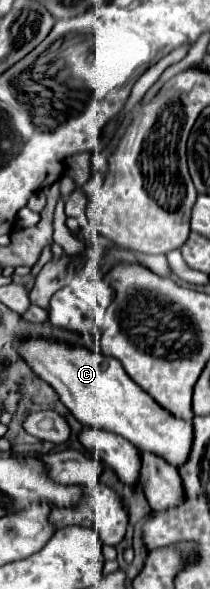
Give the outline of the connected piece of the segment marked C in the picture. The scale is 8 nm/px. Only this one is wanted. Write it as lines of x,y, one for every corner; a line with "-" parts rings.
24,340
16,344
18,352
30,364
34,374
46,380
60,396
62,404
84,426
102,428
130,440
140,452
164,458
174,468
182,468
194,442
194,426
172,416
148,392
138,388
116,358
102,356
88,348
70,348
52,340

